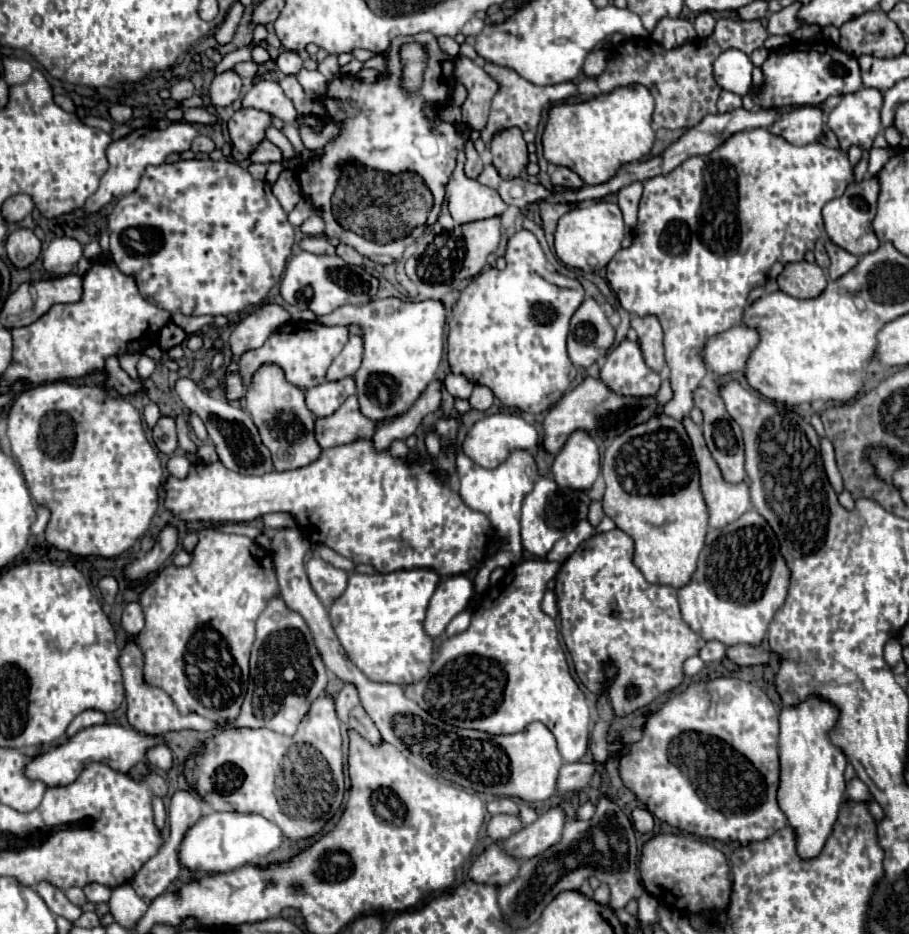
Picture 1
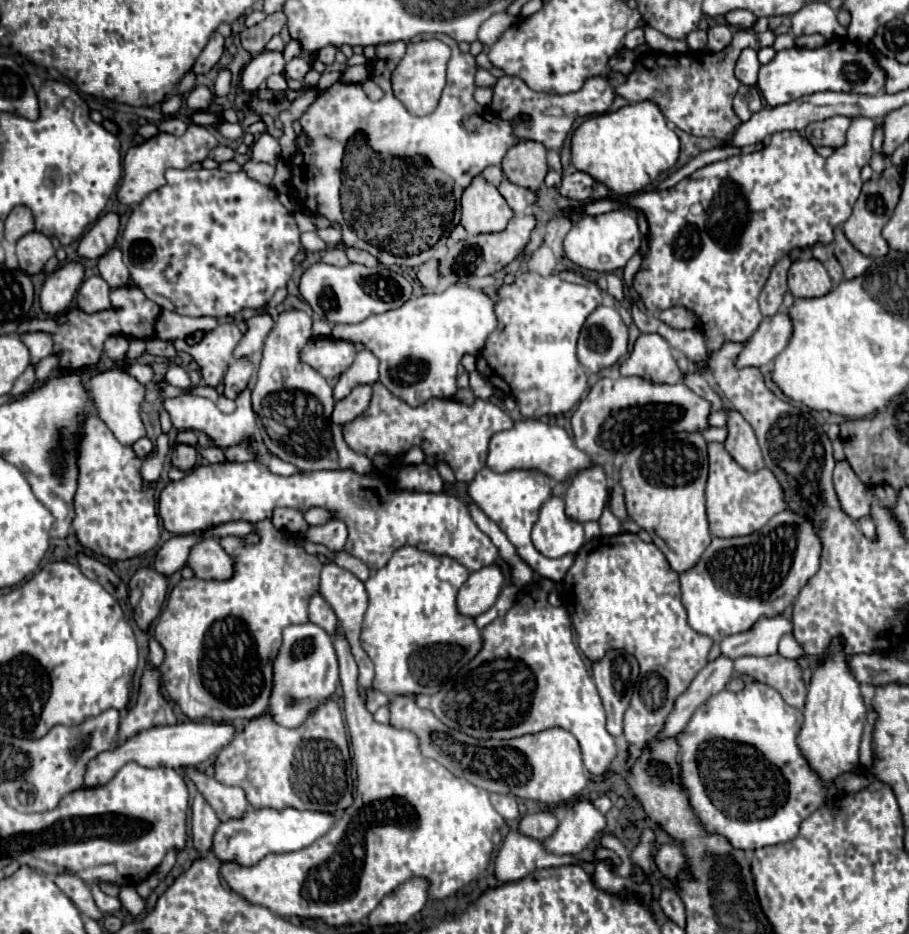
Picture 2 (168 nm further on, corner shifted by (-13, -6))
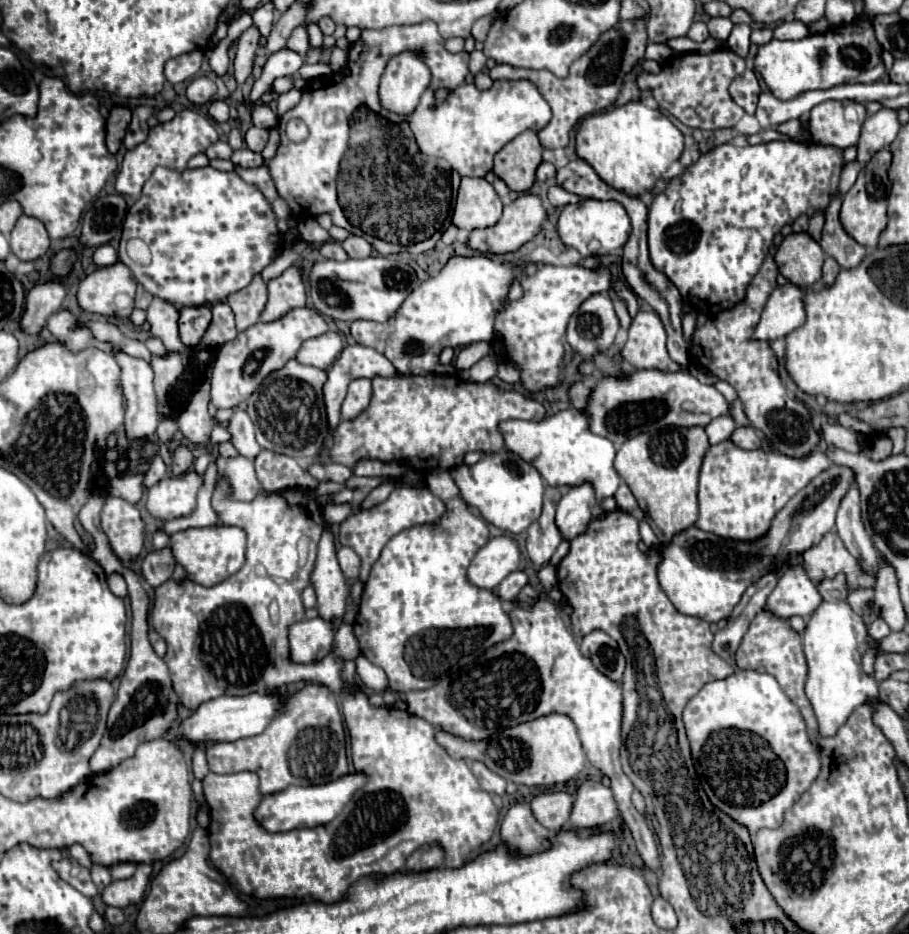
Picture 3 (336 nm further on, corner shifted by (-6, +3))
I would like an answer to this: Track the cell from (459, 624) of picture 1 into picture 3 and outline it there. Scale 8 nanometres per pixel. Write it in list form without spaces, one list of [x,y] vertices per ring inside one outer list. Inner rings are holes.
[[[513,571],[509,577],[505,577],[497,587],[497,597],[501,601],[513,601],[519,593],[519,589],[527,583],[527,575],[523,571]]]

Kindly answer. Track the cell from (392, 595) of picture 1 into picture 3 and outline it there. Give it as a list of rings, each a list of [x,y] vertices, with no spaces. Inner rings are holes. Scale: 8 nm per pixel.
[[[433,469],[427,475],[425,483],[433,495],[443,497],[447,505],[445,517],[435,525],[417,525],[405,529],[385,545],[381,557],[371,567],[371,575],[365,583],[365,591],[361,597],[359,613],[353,623],[361,653],[373,665],[381,667],[387,673],[389,689],[397,693],[433,687],[451,667],[471,663],[485,649],[493,647],[503,639],[509,639],[513,633],[511,621],[503,611],[501,601],[495,597],[495,593],[469,585],[465,577],[467,565],[471,563],[475,553],[489,541],[487,523],[475,517],[463,503],[463,499],[459,497],[459,489],[447,469]],[[389,615],[391,615],[391,637],[387,637],[383,629]]]

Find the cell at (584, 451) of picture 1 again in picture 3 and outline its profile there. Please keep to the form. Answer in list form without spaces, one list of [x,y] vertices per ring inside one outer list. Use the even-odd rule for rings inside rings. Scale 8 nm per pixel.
[[[589,483],[569,487],[569,491],[561,497],[561,501],[557,503],[555,523],[567,541],[571,541],[587,529],[587,525],[591,523],[591,509],[595,503],[597,499]]]

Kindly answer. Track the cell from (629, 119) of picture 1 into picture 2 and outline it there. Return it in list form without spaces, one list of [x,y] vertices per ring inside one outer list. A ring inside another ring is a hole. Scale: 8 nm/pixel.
[[[648,100],[640,104],[628,104],[616,112],[592,116],[586,122],[582,122],[580,128],[572,136],[572,164],[578,170],[588,172],[590,176],[606,184],[616,196],[628,196],[650,186],[662,172],[670,170],[676,164],[678,154],[680,154],[680,140],[676,132],[666,126],[666,120],[660,108],[656,108],[656,104]]]

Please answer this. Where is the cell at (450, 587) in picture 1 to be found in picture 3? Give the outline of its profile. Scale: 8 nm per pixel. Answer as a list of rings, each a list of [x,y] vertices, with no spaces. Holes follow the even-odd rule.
[[[511,537],[489,539],[481,551],[473,557],[467,569],[467,579],[475,587],[493,591],[509,573],[519,567],[519,549]]]

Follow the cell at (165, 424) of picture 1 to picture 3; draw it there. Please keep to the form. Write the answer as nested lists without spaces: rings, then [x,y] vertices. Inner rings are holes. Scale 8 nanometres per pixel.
[[[177,447],[173,451],[173,463],[171,463],[171,473],[173,475],[181,475],[187,469],[191,469],[193,463],[193,453],[187,447]]]

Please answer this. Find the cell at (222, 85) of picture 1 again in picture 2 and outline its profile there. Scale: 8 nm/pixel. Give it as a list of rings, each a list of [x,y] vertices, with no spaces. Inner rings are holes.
[[[260,52],[252,58],[252,62],[242,72],[242,88],[244,92],[254,92],[268,78],[268,74],[282,74],[284,70],[282,52]]]

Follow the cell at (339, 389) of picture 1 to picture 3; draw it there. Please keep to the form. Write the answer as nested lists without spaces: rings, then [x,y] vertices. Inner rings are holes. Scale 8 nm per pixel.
[[[355,379],[349,383],[349,393],[341,405],[341,419],[357,417],[371,401],[371,381]]]

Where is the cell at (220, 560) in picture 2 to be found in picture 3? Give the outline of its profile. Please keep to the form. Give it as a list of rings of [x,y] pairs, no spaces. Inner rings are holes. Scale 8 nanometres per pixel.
[[[203,527],[203,529],[187,529],[171,535],[171,549],[175,555],[175,561],[185,567],[187,577],[199,585],[211,587],[233,573],[237,573],[245,561],[245,531],[241,527]]]

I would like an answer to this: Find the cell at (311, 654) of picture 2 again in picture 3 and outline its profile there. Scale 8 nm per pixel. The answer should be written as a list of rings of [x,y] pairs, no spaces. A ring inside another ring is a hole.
[[[321,617],[289,625],[289,659],[293,663],[317,663],[329,655],[331,645],[333,629]]]

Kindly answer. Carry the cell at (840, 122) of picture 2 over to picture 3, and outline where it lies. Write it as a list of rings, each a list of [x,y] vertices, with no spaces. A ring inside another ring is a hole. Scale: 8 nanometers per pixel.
[[[825,101],[809,113],[809,131],[815,143],[849,147],[855,145],[867,113],[853,101]]]

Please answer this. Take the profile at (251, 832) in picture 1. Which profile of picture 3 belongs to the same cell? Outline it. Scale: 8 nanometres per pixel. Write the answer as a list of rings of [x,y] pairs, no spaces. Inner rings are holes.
[[[351,773],[341,779],[335,779],[325,785],[313,785],[313,787],[287,787],[285,791],[267,795],[257,805],[253,817],[257,823],[269,831],[269,833],[281,833],[281,831],[293,831],[301,827],[317,827],[325,825],[331,819],[337,817],[337,813],[343,809],[343,805],[353,797],[353,793],[365,783],[365,775]]]

